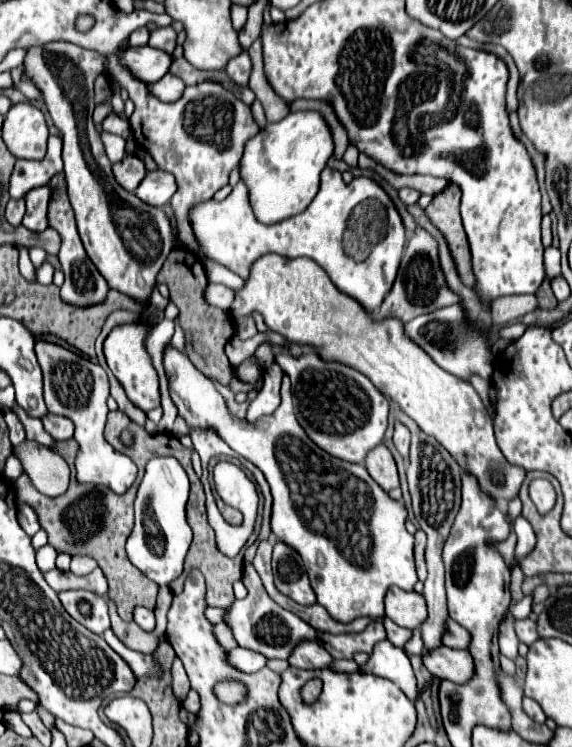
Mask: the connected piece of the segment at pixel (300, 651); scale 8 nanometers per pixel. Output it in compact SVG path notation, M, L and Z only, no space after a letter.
M303 640L295 646L295 650L289 656L289 664L295 668L327 668L331 664L329 652L315 640Z

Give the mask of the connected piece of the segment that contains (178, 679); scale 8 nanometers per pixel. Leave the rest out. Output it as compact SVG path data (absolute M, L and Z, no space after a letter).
M175 658L171 674L173 674L173 692L175 692L175 696L179 696L179 700L185 700L185 696L189 692L189 678L187 678L187 672L185 672L179 658Z

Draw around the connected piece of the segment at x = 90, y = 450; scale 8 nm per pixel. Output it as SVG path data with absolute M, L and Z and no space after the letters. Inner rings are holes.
M37 342L35 352L43 370L47 410L51 414L65 416L75 424L75 440L79 442L79 454L75 460L77 480L103 484L113 492L123 494L135 482L137 466L129 456L117 452L103 438L103 428L107 420L107 398L109 398L109 380L105 370L99 364L93 364L91 360L51 342Z

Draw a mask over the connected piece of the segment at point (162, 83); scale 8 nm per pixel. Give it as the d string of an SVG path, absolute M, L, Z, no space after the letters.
M167 76L167 78L161 78L157 80L155 84L149 84L147 86L151 96L157 96L159 100L167 100L167 102L175 102L181 98L183 90L185 90L185 82L177 76Z

